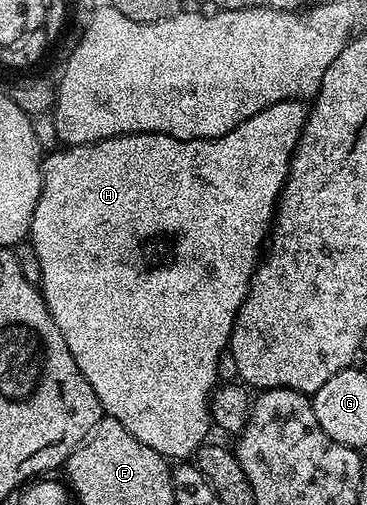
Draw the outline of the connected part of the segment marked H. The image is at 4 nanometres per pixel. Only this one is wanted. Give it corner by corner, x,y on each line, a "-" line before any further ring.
302,100
278,101
233,127
233,131
220,137
208,137
206,141
182,141
160,133
127,133
123,137
110,137
88,145
59,147
44,156
43,186
33,211
29,240
37,251
39,285
47,310
65,339
65,347
69,347
69,355
73,355
81,375
85,375
89,387
93,387
104,414
117,419
129,435
145,443
145,447
153,447
153,451
162,457
190,458
208,440
207,432
212,432
209,402
217,385
215,376
219,373
219,356
222,353
224,356
228,348
235,316
247,298
247,288
260,264
261,250
273,228
279,192
283,190
308,112
308,106

